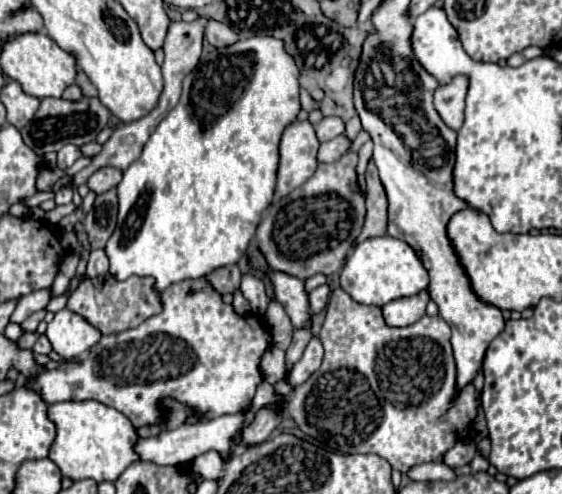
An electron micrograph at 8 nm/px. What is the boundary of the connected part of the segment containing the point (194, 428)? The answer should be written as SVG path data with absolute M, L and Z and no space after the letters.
M262 381L256 389L256 395L252 399L250 405L250 413L236 413L236 415L224 415L224 417L216 417L216 419L208 419L208 421L200 421L200 423L192 423L192 425L182 425L174 431L160 431L158 435L152 437L138 437L138 441L134 443L134 453L138 455L140 461L150 461L156 465L178 465L178 463L186 463L196 459L198 455L214 449L218 453L226 453L230 449L230 441L234 437L236 431L242 431L246 425L250 425L250 421L254 419L254 413L268 403L278 401L274 389L270 383Z

